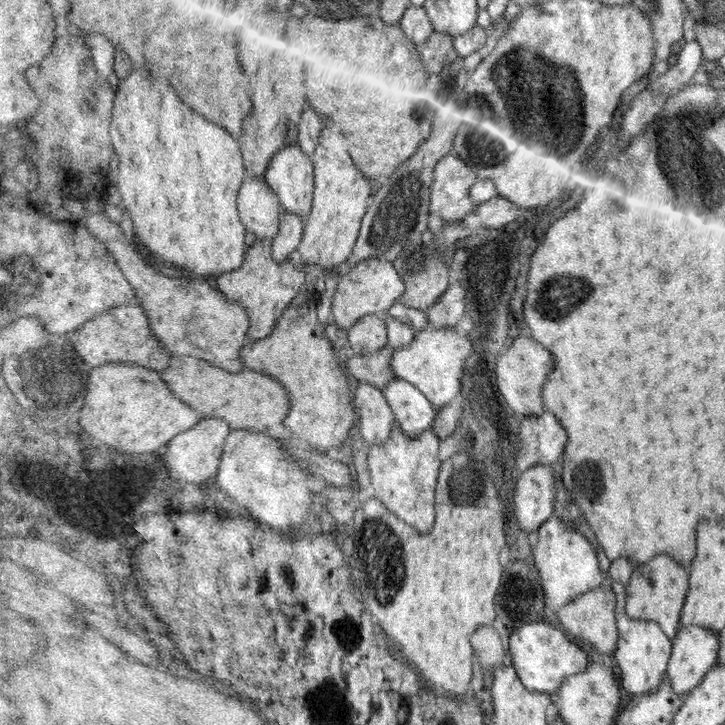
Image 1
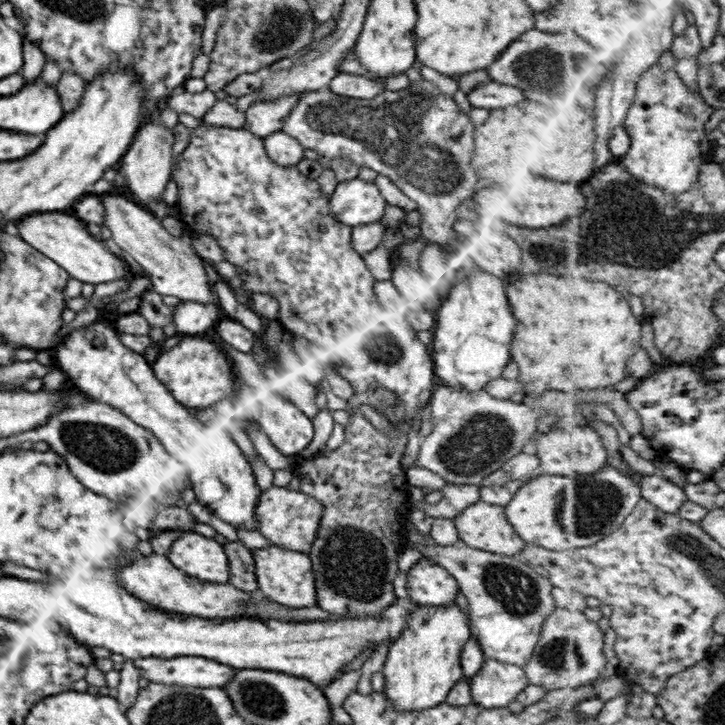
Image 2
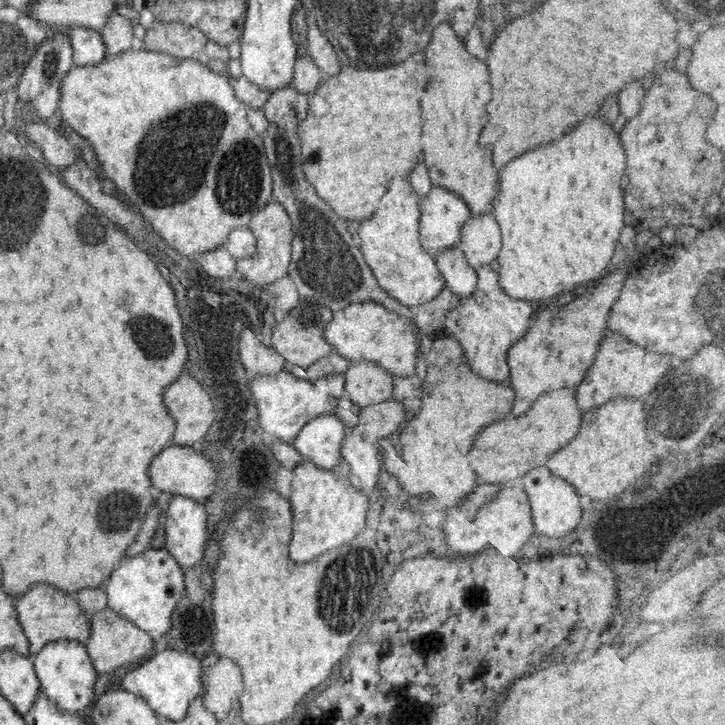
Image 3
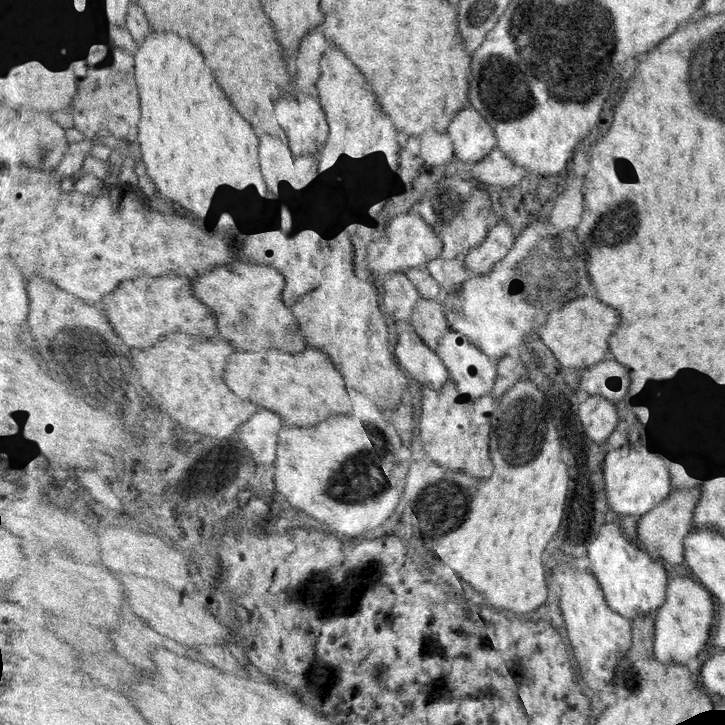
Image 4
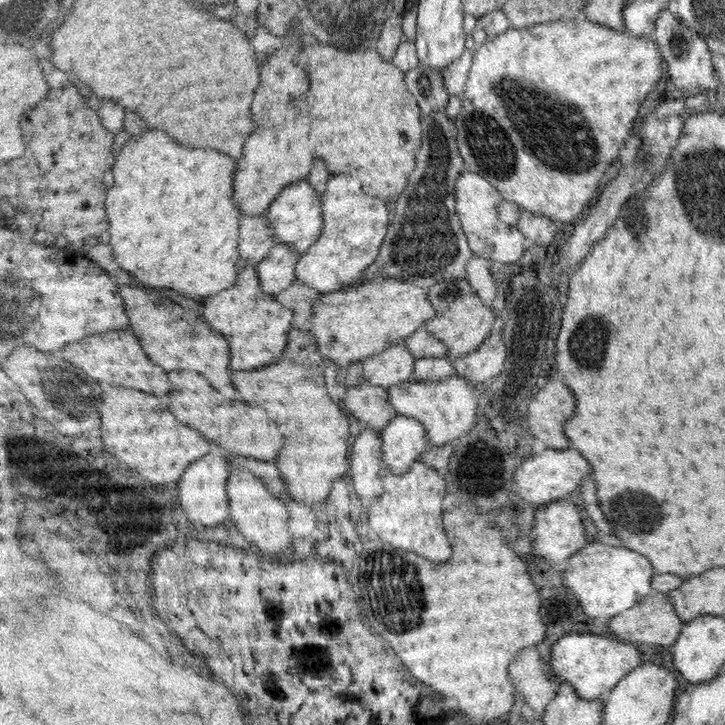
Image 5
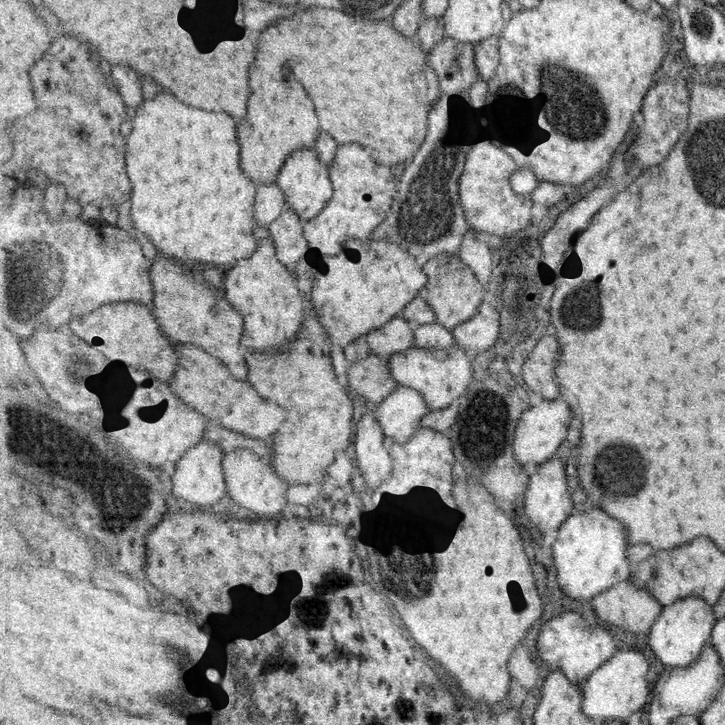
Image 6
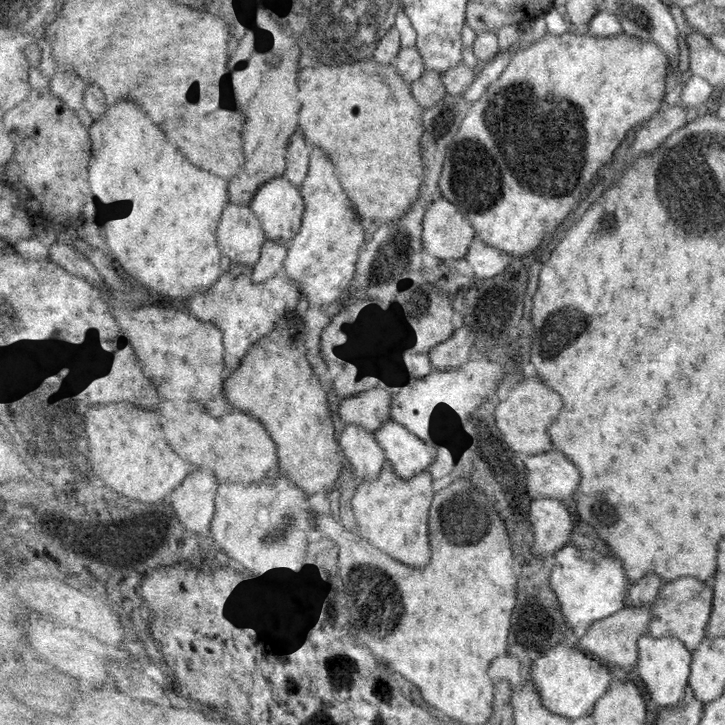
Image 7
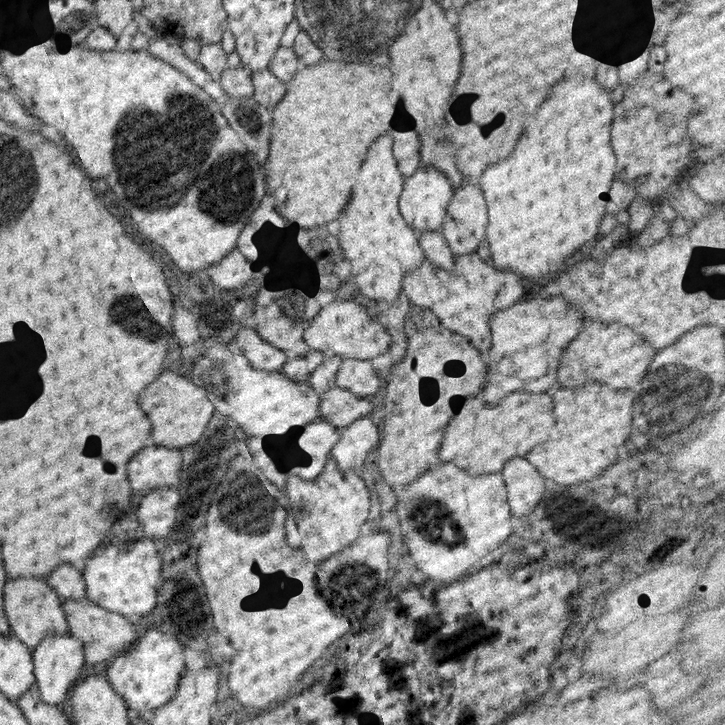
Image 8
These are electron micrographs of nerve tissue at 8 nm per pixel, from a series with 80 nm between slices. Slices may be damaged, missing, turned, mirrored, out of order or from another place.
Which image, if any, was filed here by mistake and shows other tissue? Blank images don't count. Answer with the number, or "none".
2

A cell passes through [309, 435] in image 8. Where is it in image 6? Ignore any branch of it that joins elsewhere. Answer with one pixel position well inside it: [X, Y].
[402, 414]

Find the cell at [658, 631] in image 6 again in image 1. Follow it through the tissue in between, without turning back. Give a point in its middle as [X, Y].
[644, 651]

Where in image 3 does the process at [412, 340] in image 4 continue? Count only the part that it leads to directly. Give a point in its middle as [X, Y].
[359, 449]

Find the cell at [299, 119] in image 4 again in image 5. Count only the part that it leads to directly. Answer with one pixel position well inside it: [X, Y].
[297, 211]

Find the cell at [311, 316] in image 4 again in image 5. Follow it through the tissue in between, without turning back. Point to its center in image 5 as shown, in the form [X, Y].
[292, 393]

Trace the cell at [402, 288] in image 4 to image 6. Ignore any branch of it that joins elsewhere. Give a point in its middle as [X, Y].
[399, 335]

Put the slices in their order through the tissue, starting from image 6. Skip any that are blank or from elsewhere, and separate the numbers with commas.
6, 5, 3, 1, 7, 8, 4

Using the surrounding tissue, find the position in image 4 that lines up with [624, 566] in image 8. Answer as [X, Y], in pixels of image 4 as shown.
[159, 523]

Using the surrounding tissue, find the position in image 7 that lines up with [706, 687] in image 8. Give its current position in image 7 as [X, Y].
[30, 705]

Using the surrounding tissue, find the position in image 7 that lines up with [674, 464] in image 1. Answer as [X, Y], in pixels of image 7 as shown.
[694, 498]

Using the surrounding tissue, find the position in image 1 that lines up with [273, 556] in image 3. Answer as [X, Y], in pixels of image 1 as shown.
[448, 531]

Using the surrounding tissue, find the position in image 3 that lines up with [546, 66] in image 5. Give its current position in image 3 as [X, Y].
[167, 100]

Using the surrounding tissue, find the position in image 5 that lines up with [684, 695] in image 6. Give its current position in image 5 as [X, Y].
[703, 713]

